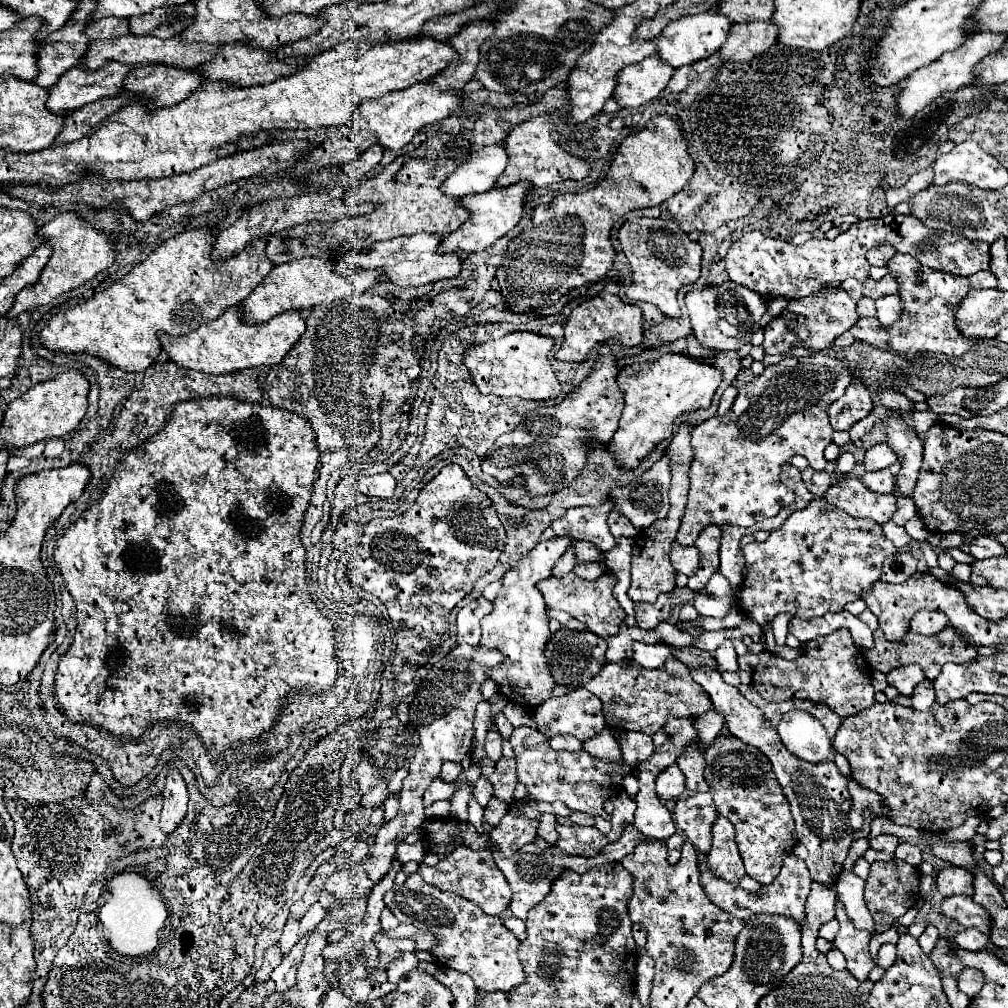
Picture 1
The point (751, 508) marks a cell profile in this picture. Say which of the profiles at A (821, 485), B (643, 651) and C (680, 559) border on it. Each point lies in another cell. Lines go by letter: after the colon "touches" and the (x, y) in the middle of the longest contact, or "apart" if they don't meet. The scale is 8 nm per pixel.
A: touches (816, 469)
B: apart
C: touches (683, 545)

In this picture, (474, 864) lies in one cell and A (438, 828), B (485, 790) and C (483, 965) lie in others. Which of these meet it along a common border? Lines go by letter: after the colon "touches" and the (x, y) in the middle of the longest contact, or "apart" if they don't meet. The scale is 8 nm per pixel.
A: touches (466, 847)
B: apart
C: touches (456, 895)

